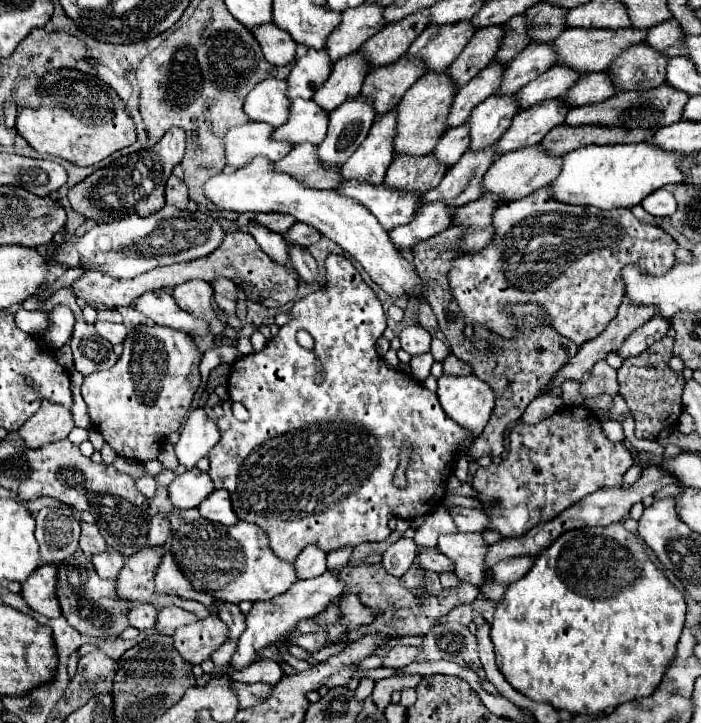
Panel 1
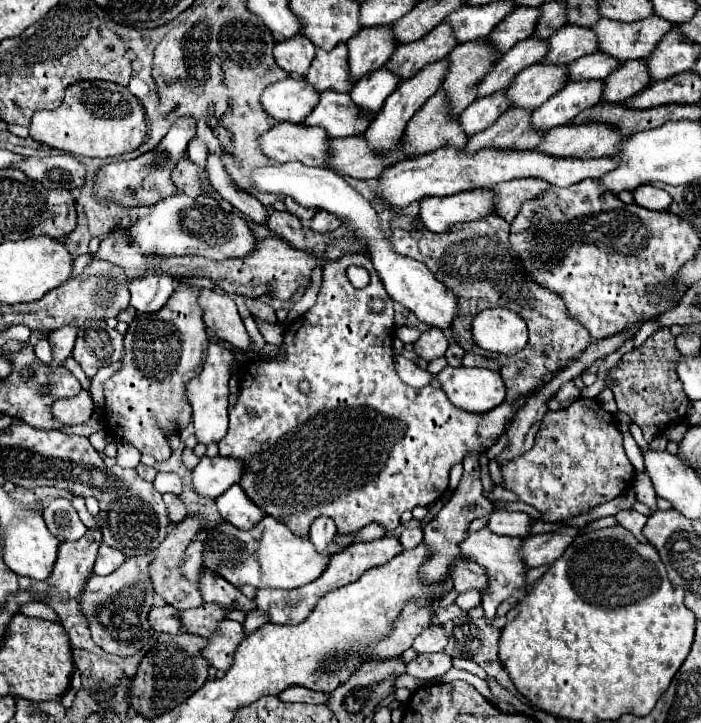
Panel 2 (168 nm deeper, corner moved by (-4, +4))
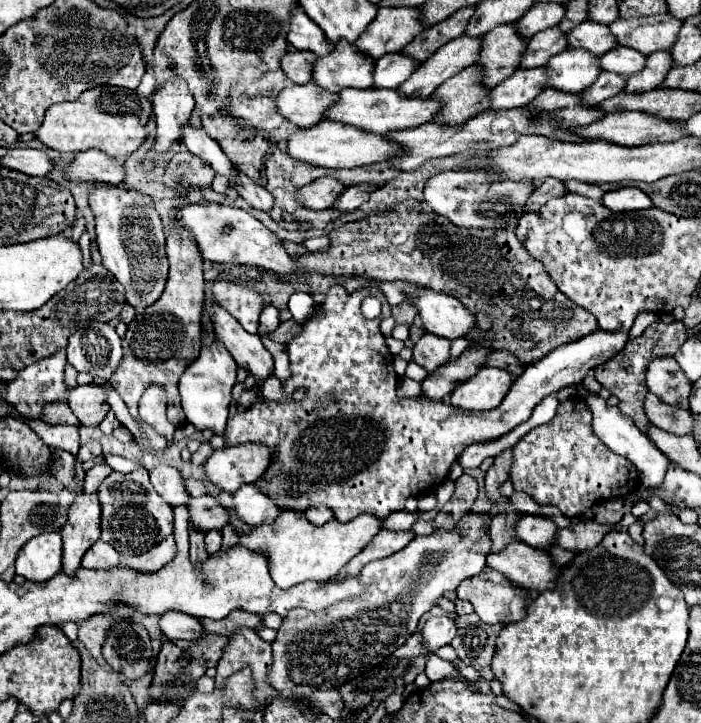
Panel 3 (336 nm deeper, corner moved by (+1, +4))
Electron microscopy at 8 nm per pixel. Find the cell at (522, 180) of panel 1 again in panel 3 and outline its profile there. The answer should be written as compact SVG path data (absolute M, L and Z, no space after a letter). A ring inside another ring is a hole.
M607 114L591 126L577 128L575 134L587 140L607 140L619 146L643 146L645 142L671 142L681 138L679 122L661 122L649 114Z

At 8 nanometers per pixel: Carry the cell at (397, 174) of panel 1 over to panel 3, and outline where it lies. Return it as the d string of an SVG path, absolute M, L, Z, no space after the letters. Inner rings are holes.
M473 66L451 76L433 96L443 102L441 114L435 116L435 122L441 124L461 124L489 108L489 90L481 86L481 78L477 78Z

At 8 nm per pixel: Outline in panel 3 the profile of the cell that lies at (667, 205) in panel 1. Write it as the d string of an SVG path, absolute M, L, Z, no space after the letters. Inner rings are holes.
M621 188L621 190L613 190L607 192L601 198L603 206L607 206L613 212L629 212L629 210L645 210L651 208L651 198L641 192L639 188Z

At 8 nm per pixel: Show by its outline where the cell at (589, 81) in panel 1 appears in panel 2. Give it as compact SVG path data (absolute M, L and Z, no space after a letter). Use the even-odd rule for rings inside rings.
M626 60L608 78L604 78L602 100L624 102L650 84L646 64L642 60Z

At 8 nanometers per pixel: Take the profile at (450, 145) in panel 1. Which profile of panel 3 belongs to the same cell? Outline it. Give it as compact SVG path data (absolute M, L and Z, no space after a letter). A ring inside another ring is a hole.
M519 68L511 78L503 80L491 90L491 110L525 106L533 102L533 98L537 98L537 94L545 88L545 68Z

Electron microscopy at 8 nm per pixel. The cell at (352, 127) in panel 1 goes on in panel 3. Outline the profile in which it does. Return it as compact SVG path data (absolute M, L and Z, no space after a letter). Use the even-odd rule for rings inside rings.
M401 52L387 54L375 62L375 88L399 88L417 68L419 62L405 58Z

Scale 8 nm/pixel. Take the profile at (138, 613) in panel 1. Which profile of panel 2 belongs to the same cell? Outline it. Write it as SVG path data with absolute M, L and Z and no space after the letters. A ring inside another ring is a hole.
M152 606L148 614L148 622L152 630L156 632L168 632L168 634L178 634L180 632L180 618L178 610L174 606Z

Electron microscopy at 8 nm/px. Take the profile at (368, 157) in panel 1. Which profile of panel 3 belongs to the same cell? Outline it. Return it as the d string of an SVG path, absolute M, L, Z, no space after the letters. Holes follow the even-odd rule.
M463 34L453 42L441 46L397 90L407 96L425 98L433 94L437 86L443 84L447 78L477 62L477 50L481 50L481 38Z

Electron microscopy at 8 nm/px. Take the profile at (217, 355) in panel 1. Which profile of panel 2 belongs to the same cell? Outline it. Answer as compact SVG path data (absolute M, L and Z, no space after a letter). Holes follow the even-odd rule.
M210 343L202 374L196 376L194 380L190 380L190 384L186 386L186 396L188 396L188 402L192 404L194 436L196 436L198 444L218 442L228 432L228 412L226 412L226 408L228 408L228 396L230 396L228 380L230 380L232 366L234 366L232 352L217 343Z

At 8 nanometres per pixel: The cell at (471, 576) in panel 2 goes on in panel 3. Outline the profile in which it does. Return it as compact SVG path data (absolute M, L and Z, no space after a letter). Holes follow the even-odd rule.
M483 570L479 576L467 578L459 584L457 596L473 604L479 618L487 624L509 624L525 618L527 592L519 586L513 586L497 570ZM513 596L513 610L511 610ZM513 614L513 618L509 618Z

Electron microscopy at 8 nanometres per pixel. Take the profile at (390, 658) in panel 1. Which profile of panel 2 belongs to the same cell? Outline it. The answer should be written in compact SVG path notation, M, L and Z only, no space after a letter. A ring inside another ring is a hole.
M430 626L430 628L426 628L426 630L412 642L412 648L414 648L418 654L424 654L424 652L442 652L444 646L446 646L446 634L444 634L442 626Z

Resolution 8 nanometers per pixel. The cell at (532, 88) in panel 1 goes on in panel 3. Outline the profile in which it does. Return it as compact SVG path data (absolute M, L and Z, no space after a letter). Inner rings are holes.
M617 46L601 56L603 70L617 72L623 76L635 74L637 70L641 70L641 66L645 66L645 62L647 62L647 56L637 54L637 50L633 48L623 48L623 46Z

